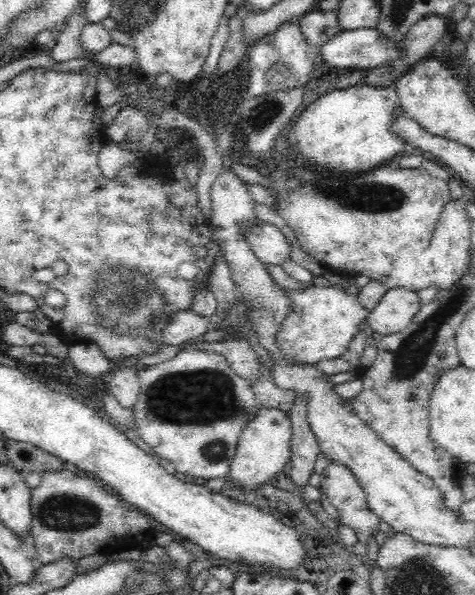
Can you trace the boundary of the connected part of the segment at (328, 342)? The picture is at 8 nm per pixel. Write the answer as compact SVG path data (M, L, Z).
M334 286L284 289L284 295L290 299L290 312L280 324L276 345L288 363L316 364L319 360L343 356L368 316L356 296Z

